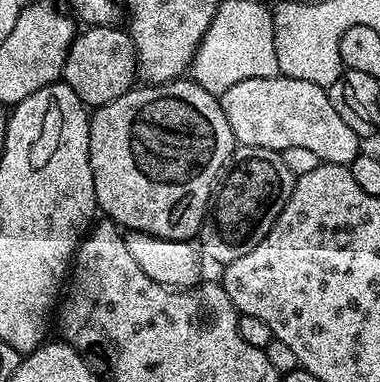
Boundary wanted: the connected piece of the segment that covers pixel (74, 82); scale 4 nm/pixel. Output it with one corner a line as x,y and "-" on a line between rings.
119,25
80,30
65,57
61,79
69,85
69,89
73,89
73,93
77,93
83,106
88,109
117,101
117,97
130,91
137,83
135,46
130,34

